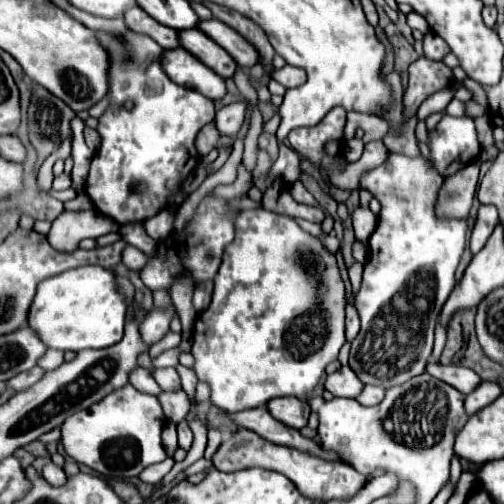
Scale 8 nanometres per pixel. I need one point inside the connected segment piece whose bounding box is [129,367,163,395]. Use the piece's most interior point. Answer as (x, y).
(142, 380)

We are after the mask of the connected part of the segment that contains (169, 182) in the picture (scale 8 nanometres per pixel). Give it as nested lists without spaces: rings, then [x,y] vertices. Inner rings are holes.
[[[127,29],[123,37],[111,35],[107,31],[95,31],[95,35],[109,55],[109,107],[99,117],[97,131],[101,135],[101,147],[91,161],[85,191],[93,199],[95,207],[117,223],[123,225],[145,221],[167,205],[167,195],[175,191],[197,167],[199,153],[195,149],[195,137],[199,129],[215,117],[215,105],[205,95],[181,87],[167,77],[161,67],[163,47],[159,47],[153,39],[147,39],[147,35],[137,35],[131,29]],[[127,101],[133,103],[131,109],[123,109]]]

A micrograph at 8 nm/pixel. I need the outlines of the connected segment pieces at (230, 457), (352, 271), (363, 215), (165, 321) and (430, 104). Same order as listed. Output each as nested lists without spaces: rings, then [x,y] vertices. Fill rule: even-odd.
[[[247,429],[237,431],[229,441],[221,443],[221,447],[217,449],[217,455],[213,455],[213,465],[225,473],[247,469],[247,467],[277,471],[285,475],[289,481],[293,481],[293,485],[301,491],[303,497],[309,497],[313,501],[323,501],[323,503],[331,499],[349,499],[351,495],[357,495],[357,491],[365,485],[365,477],[359,471],[355,471],[355,467],[351,467],[349,463],[327,461],[323,457],[317,457],[293,447],[275,445]]]
[[[355,262],[349,269],[348,275],[352,286],[352,293],[354,295],[357,294],[361,287],[362,281],[362,274],[363,274],[363,264],[359,262]]]
[[[355,207],[351,213],[353,219],[353,227],[355,227],[355,237],[359,241],[367,241],[369,235],[375,231],[377,227],[377,217],[367,209],[367,207]]]
[[[169,305],[169,307],[153,307],[151,311],[147,311],[145,319],[141,321],[141,337],[143,341],[151,347],[155,345],[157,341],[163,339],[163,335],[169,331],[169,325],[171,325],[171,319],[175,317],[175,307]]]
[[[445,87],[443,91],[437,91],[435,95],[429,95],[425,99],[425,103],[421,103],[419,111],[417,111],[417,117],[419,119],[425,119],[429,113],[437,113],[437,111],[445,111],[447,103],[455,97],[455,87]]]

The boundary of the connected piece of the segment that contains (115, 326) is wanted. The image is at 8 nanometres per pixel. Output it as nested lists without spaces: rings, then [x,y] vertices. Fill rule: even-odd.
[[[85,265],[39,283],[35,301],[29,309],[29,325],[39,333],[47,347],[77,353],[119,343],[123,337],[125,313],[127,297],[119,289],[115,273],[99,265]]]

